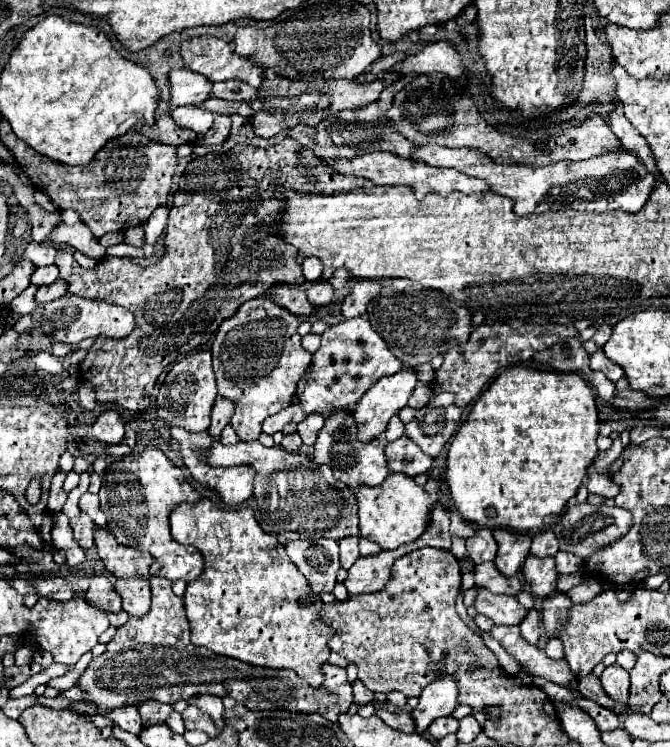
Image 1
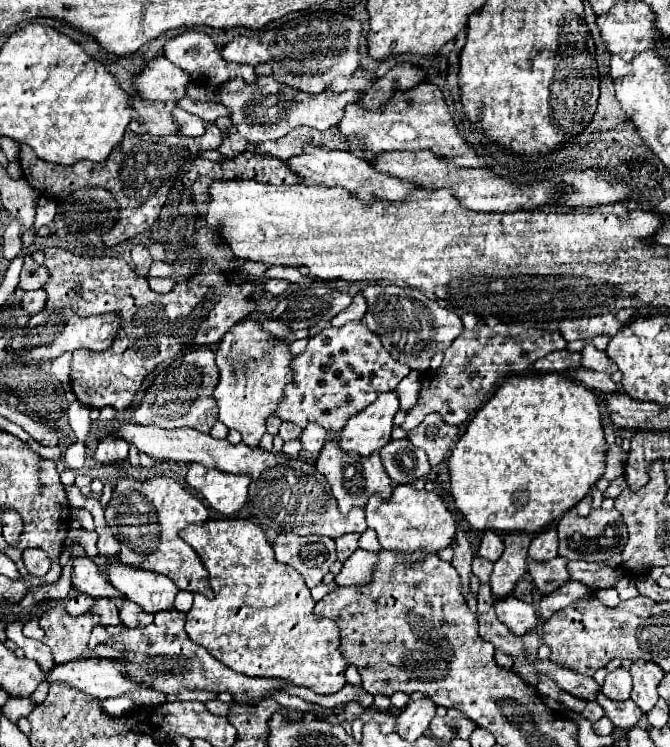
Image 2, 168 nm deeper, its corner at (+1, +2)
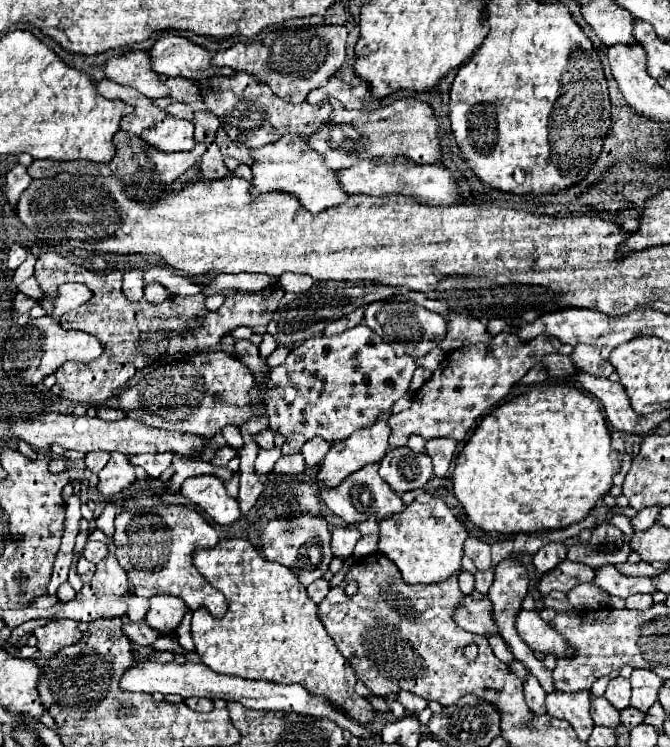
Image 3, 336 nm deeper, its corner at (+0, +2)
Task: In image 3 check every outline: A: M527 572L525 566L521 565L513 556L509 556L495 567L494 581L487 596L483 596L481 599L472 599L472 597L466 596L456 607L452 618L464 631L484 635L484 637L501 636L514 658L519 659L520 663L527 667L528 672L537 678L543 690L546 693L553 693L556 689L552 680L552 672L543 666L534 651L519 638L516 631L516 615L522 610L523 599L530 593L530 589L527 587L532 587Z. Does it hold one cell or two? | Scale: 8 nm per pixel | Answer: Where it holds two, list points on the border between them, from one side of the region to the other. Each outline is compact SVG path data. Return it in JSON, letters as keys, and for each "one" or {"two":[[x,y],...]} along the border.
{"A":{"two":[[485,596],[491,604],[490,614],[493,617],[494,625],[499,635]]}}

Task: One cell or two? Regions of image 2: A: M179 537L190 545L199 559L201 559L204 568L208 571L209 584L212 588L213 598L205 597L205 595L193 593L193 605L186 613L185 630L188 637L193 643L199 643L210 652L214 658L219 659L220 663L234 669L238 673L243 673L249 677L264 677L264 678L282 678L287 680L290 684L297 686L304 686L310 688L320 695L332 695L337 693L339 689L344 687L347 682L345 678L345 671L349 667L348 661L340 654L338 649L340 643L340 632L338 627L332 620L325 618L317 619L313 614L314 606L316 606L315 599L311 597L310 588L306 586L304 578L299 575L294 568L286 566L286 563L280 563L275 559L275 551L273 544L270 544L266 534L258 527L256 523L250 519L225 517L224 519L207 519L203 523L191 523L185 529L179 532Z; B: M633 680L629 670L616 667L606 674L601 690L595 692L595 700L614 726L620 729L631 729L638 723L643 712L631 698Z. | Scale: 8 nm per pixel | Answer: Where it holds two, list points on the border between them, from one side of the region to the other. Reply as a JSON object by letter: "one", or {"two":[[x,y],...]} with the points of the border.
{"A":"one","B":{"two":[[600,690],[612,699],[624,700],[630,698]]}}

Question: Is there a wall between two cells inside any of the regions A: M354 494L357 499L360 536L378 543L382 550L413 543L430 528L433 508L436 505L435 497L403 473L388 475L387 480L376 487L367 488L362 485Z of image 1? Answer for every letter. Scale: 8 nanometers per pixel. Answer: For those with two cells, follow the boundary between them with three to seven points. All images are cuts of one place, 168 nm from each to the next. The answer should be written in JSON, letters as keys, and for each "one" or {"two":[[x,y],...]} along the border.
{"A":"one"}

